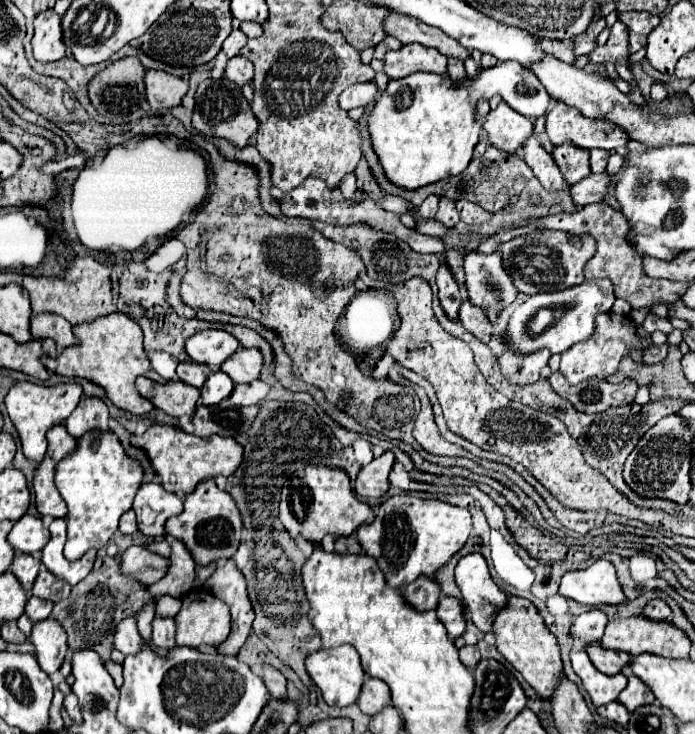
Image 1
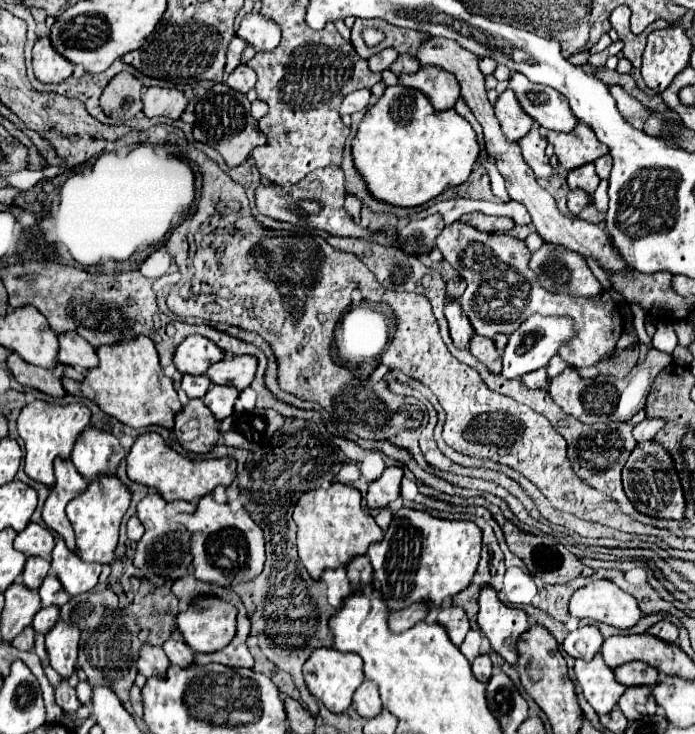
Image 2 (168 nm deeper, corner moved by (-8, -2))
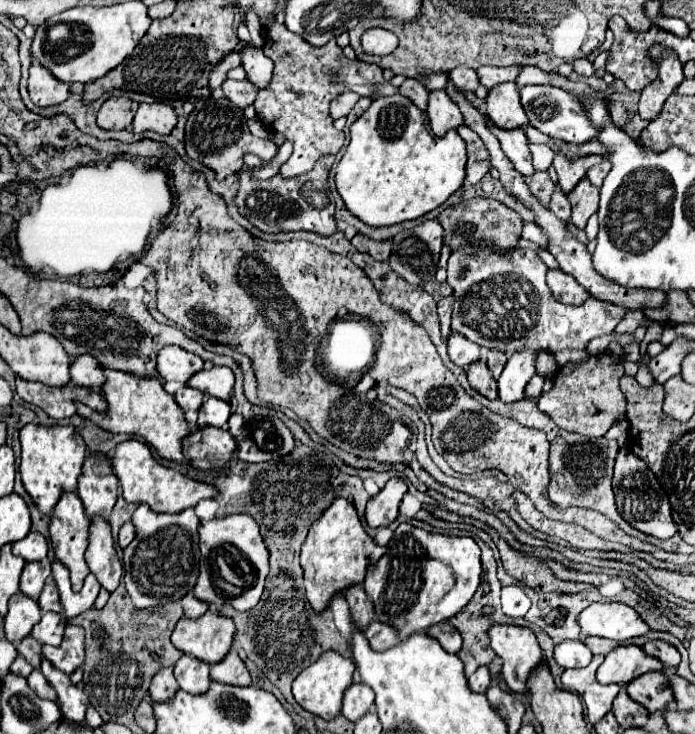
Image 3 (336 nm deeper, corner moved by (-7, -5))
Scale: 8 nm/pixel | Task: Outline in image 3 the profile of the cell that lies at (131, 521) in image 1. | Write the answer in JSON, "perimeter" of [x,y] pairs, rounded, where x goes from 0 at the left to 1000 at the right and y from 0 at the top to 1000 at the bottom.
{"perimeter":[[[188,711],[177,714],[177,717],[174,717],[174,722],[171,722],[171,733],[168,733],[171,747],[180,747],[191,733],[194,733],[194,717],[191,717]]]}

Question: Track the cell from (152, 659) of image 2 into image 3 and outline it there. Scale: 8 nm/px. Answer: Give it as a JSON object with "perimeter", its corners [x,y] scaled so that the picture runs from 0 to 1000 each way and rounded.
{"perimeter":[[[235,910],[229,913],[220,926],[217,926],[217,937],[214,937],[214,946],[220,954],[229,954],[229,956],[240,956],[240,951],[249,951],[255,946],[258,935],[252,929],[252,921],[249,921],[249,910]]]}

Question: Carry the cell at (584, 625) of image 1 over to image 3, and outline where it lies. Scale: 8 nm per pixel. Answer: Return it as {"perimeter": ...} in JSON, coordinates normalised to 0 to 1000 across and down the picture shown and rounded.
{"perimeter":[[[813,872],[799,880],[799,902],[807,910],[839,910],[850,902],[850,886],[833,872]]]}

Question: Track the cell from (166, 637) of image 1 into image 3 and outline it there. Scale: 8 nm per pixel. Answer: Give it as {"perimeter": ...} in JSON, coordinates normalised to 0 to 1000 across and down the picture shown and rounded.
{"perimeter":[[[266,891],[252,905],[252,924],[258,929],[258,937],[263,937],[263,943],[295,946],[301,940],[301,932],[304,932],[301,905]]]}

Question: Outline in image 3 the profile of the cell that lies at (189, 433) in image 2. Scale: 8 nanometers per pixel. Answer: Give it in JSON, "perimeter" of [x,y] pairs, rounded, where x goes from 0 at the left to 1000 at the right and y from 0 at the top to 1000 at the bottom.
{"perimeter":[[[318,583],[278,586],[278,591],[263,602],[266,624],[275,629],[278,638],[286,640],[321,638],[335,624],[338,613],[338,597]]]}

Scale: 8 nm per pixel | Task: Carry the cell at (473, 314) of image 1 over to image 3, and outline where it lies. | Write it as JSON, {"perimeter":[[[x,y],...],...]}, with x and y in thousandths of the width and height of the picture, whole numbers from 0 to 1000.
{"perimeter":[[[695,490],[683,493],[683,499],[678,499],[672,504],[672,518],[675,518],[678,529],[686,531],[689,537],[695,537],[698,542],[706,542],[706,545],[715,542],[715,520],[709,518],[709,512],[701,504],[701,496]]]}

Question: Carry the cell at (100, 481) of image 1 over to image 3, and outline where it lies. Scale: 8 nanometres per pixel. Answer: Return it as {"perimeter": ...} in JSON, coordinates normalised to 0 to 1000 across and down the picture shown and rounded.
{"perimeter":[[[145,706],[140,711],[131,711],[128,747],[122,752],[122,766],[128,771],[128,779],[137,782],[140,793],[154,807],[168,804],[177,774],[174,774],[174,766],[171,766],[165,744],[163,744],[160,717]]]}

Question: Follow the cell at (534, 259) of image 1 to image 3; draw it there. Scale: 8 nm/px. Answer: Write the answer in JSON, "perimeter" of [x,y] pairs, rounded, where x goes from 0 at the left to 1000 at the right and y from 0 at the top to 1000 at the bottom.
{"perimeter":[[[790,368],[787,371],[787,390],[793,392],[796,403],[810,414],[833,417],[847,406],[845,395],[839,395],[839,390],[833,390],[827,384],[827,379],[822,379],[819,373],[813,373],[807,368]]]}

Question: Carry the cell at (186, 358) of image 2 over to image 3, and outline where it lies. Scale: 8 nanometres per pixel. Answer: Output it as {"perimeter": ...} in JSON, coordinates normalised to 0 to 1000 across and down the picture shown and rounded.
{"perimeter":[[[240,471],[226,485],[226,507],[235,518],[255,518],[266,523],[289,501],[292,490],[258,471]]]}

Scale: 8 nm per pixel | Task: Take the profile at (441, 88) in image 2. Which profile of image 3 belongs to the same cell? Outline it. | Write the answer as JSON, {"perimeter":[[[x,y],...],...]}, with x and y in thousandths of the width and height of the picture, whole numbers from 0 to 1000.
{"perimeter":[[[629,123],[617,128],[617,147],[614,147],[620,180],[626,185],[643,183],[643,177],[658,177],[666,169],[666,155],[660,144],[640,128],[640,123]]]}

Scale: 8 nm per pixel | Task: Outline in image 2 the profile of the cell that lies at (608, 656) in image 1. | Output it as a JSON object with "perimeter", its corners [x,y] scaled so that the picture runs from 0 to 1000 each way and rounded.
{"perimeter":[[[909,901],[909,903],[901,903],[898,909],[886,909],[883,920],[886,920],[886,928],[892,928],[901,936],[941,933],[950,922],[950,917],[941,909],[932,909],[929,903],[921,903],[921,901]]]}

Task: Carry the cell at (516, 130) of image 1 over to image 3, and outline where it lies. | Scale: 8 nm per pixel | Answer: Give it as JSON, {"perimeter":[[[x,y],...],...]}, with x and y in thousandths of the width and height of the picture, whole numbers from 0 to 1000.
{"perimeter":[[[741,112],[709,117],[698,136],[701,136],[701,158],[712,166],[712,172],[735,177],[758,169],[758,158],[753,153]]]}

